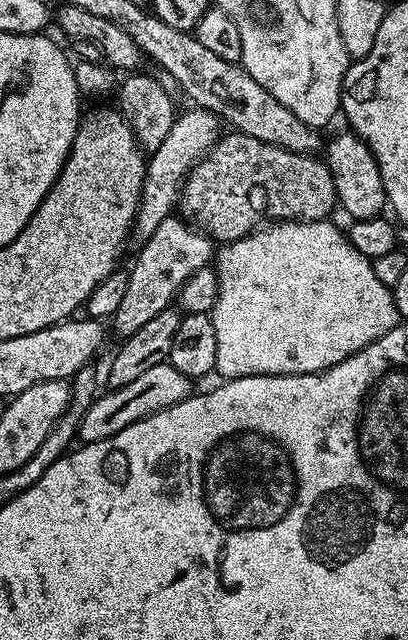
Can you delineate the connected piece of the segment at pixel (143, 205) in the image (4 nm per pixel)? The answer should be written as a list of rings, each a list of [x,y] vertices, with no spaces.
[[[189,107],[185,114],[174,120],[171,131],[167,131],[167,139],[159,143],[153,153],[148,154],[145,167],[145,178],[141,188],[141,202],[133,220],[131,241],[140,247],[155,235],[155,227],[163,223],[178,208],[181,190],[185,187],[185,178],[197,165],[197,162],[217,144],[222,136],[223,121],[220,116],[206,109]]]

